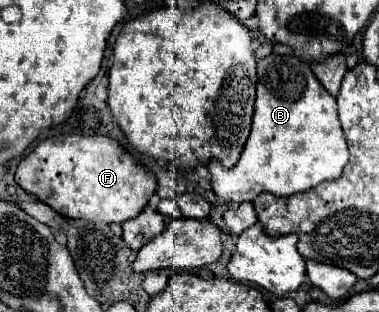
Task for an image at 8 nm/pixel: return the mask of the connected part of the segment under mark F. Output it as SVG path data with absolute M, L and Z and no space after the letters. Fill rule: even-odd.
M62 134L40 142L16 168L16 182L62 216L90 222L126 222L138 216L156 192L156 176L108 136Z

